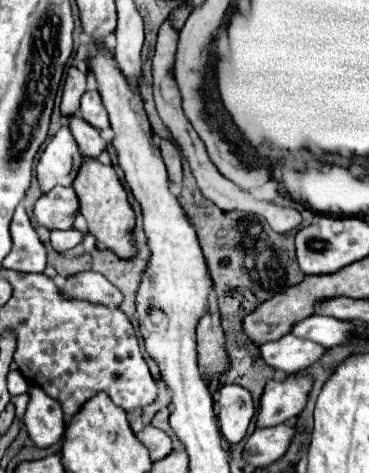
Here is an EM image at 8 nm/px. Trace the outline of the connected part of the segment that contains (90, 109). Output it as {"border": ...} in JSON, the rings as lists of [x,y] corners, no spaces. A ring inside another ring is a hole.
{"border":[[[87,91],[81,97],[81,111],[79,111],[81,119],[85,119],[89,125],[93,125],[95,129],[105,129],[109,127],[109,119],[107,119],[107,111],[101,103],[101,97],[97,91]]]}

